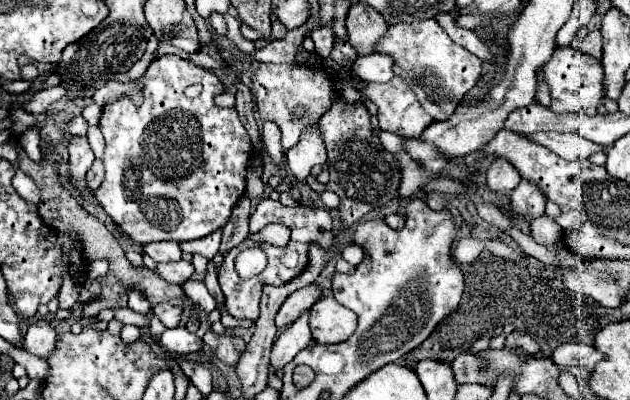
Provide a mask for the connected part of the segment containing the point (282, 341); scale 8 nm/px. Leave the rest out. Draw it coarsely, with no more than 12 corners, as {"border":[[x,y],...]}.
{"border":[[309,311],[275,339],[271,363],[285,367],[313,343]]}

